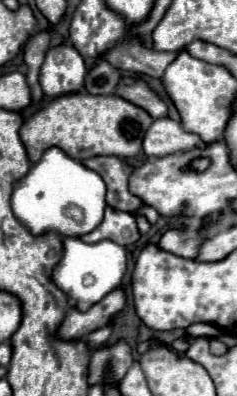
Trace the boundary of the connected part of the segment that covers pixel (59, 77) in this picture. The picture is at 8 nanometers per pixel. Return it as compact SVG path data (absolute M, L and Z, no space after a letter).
M69 44L49 48L41 66L39 84L51 98L79 92L87 74L85 58Z

